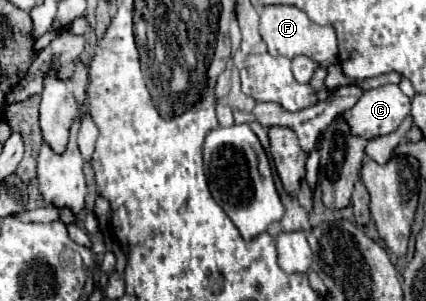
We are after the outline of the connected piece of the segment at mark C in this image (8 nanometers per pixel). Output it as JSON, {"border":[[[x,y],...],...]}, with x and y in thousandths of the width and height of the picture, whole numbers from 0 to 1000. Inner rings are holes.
{"border":[[[901,282],[887,296],[854,302],[854,316],[840,329],[840,342],[808,375],[808,395],[817,402],[822,435],[831,449],[892,455],[892,449],[911,449],[911,442],[930,435],[953,382],[962,382],[962,329],[939,302],[934,282]]]}

